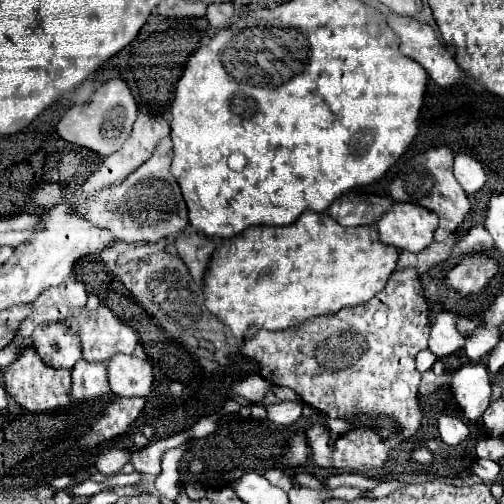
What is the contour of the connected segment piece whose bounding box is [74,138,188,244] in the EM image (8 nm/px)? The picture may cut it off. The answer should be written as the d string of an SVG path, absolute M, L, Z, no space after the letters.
M164 138L154 150L152 158L146 160L138 170L134 170L122 184L114 188L102 188L94 192L88 200L80 200L76 206L76 216L106 228L120 242L156 242L170 234L176 234L188 224L188 210L180 188L170 174L172 162L172 142Z

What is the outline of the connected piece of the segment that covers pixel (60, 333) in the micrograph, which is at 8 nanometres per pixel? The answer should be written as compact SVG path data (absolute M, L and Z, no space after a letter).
M66 320L38 324L32 342L38 356L54 368L72 368L82 358L82 344L78 344L78 336L70 332Z

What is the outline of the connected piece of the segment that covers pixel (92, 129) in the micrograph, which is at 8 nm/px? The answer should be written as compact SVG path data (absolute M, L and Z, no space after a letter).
M114 78L108 80L106 84L102 84L94 94L92 100L88 104L76 104L72 106L58 122L56 132L60 134L60 138L90 148L100 156L108 156L110 152L116 152L124 140L128 138L132 124L136 120L136 112L138 112L138 102L134 100L128 82L122 78Z

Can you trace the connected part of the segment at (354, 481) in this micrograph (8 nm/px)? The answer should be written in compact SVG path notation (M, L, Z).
M334 474L328 480L324 480L326 488L338 488L338 486L354 486L354 488L374 488L378 480L366 478L362 474Z

